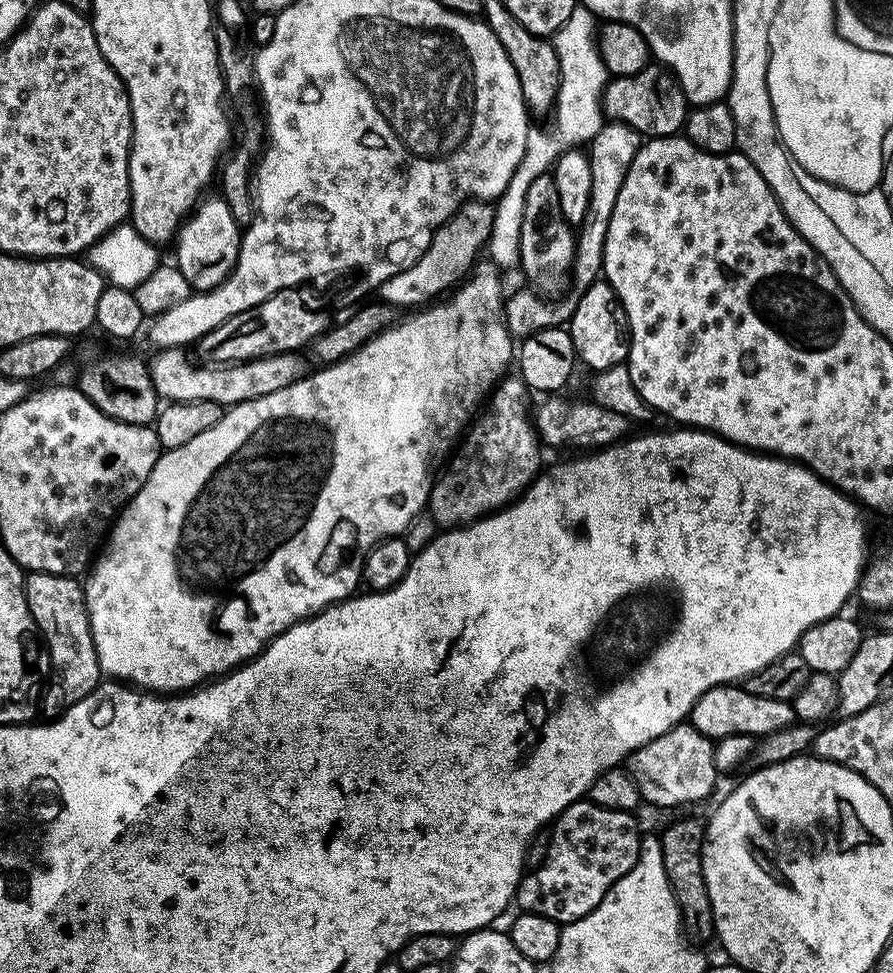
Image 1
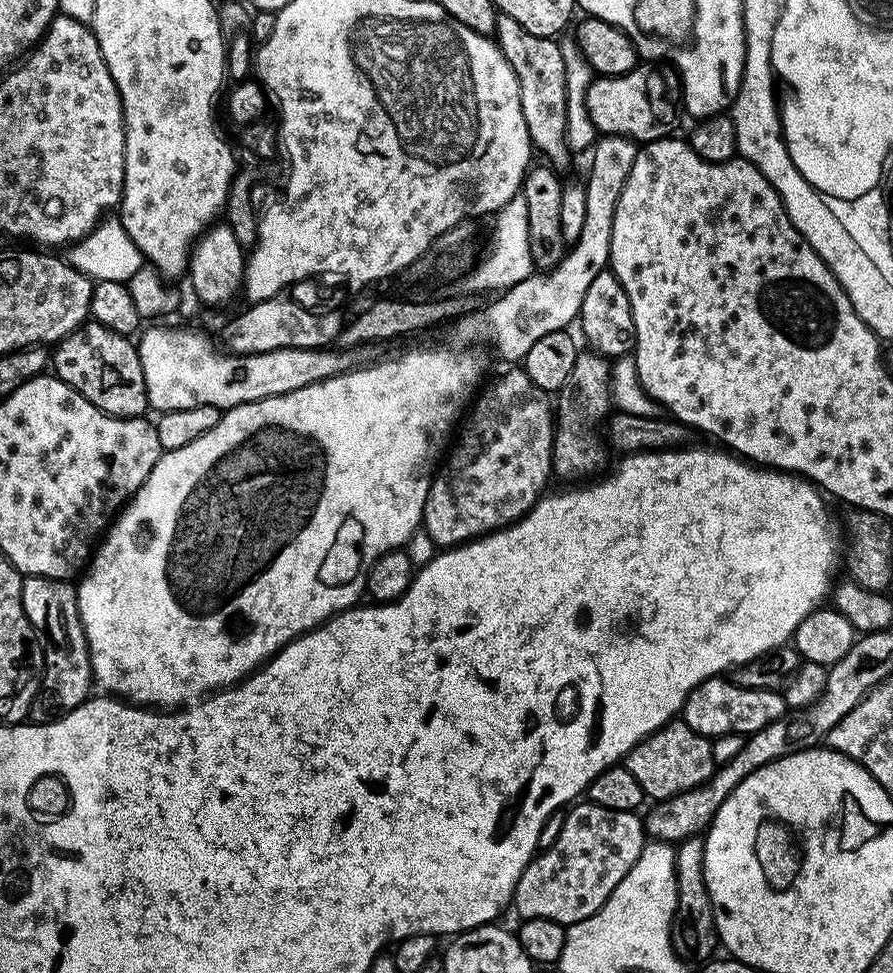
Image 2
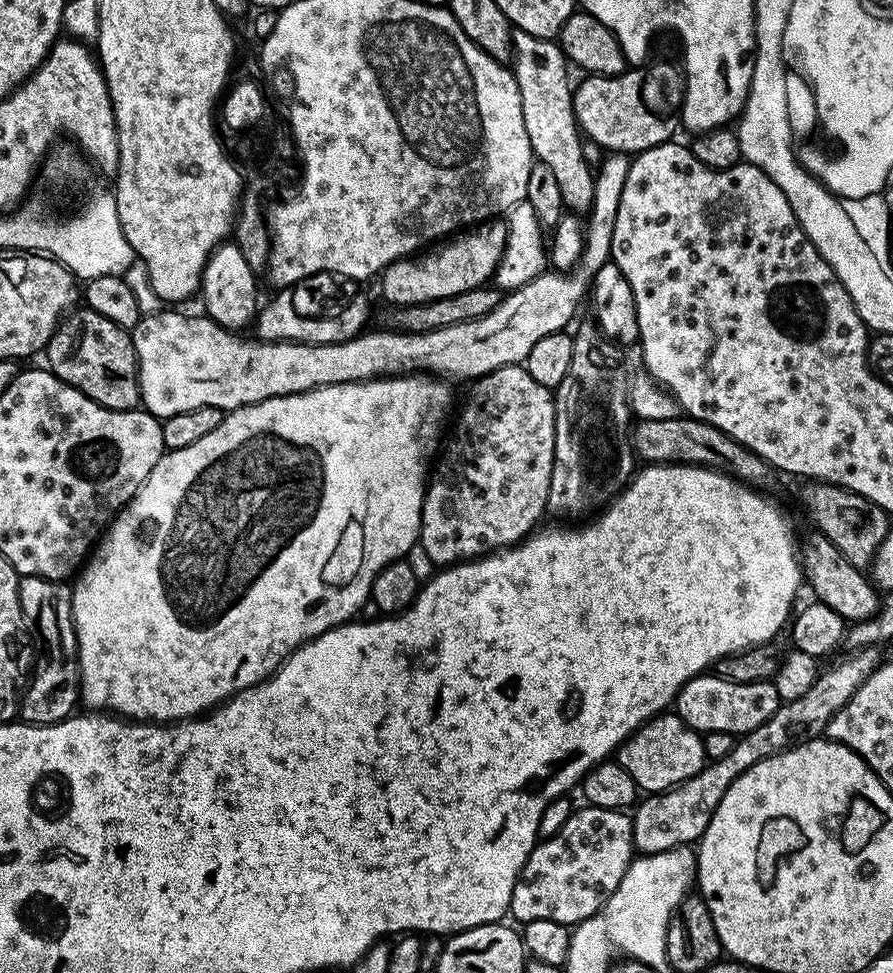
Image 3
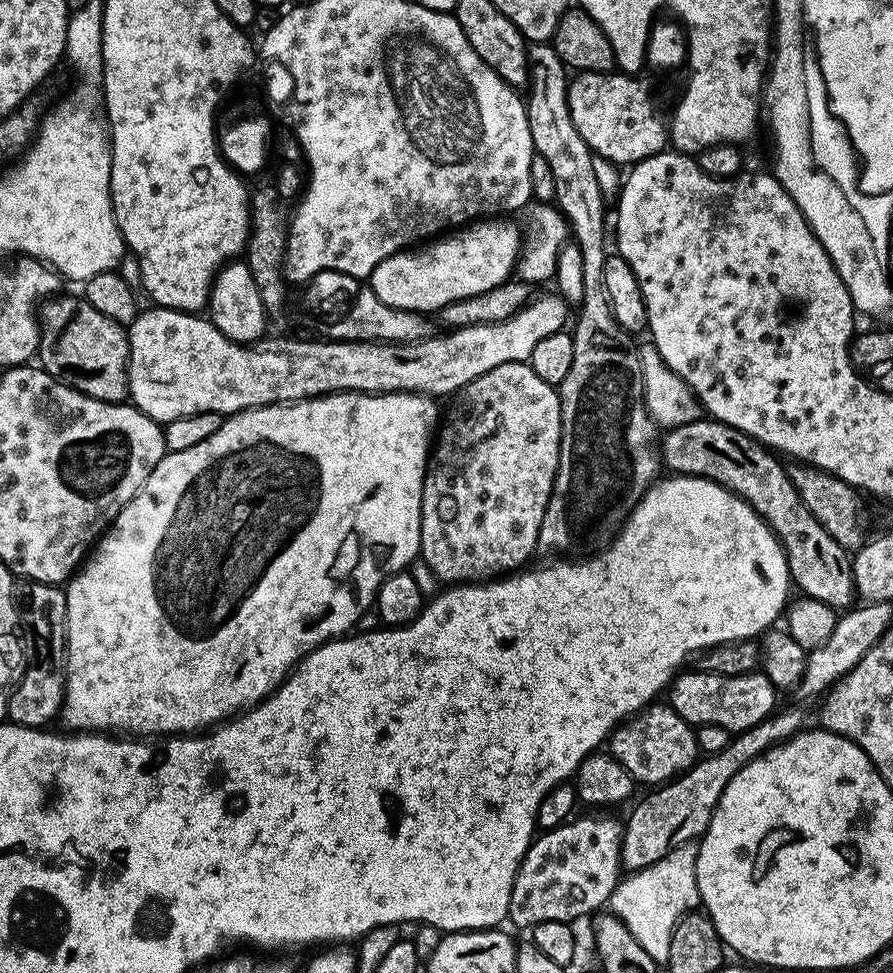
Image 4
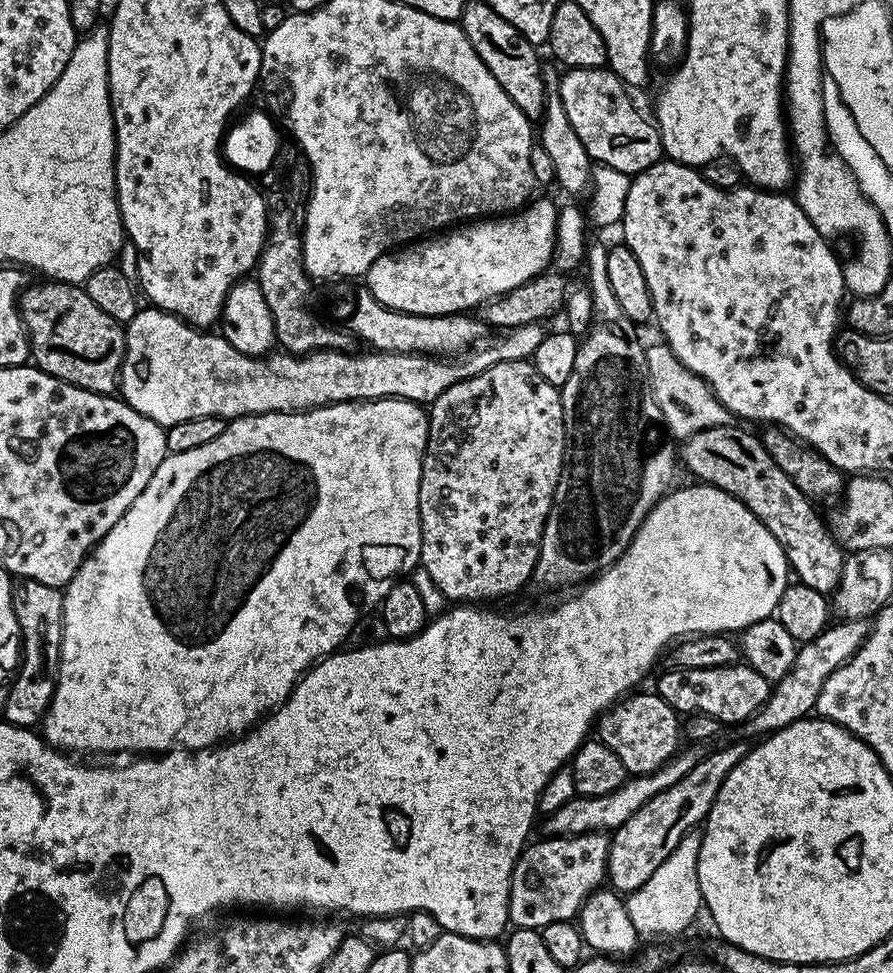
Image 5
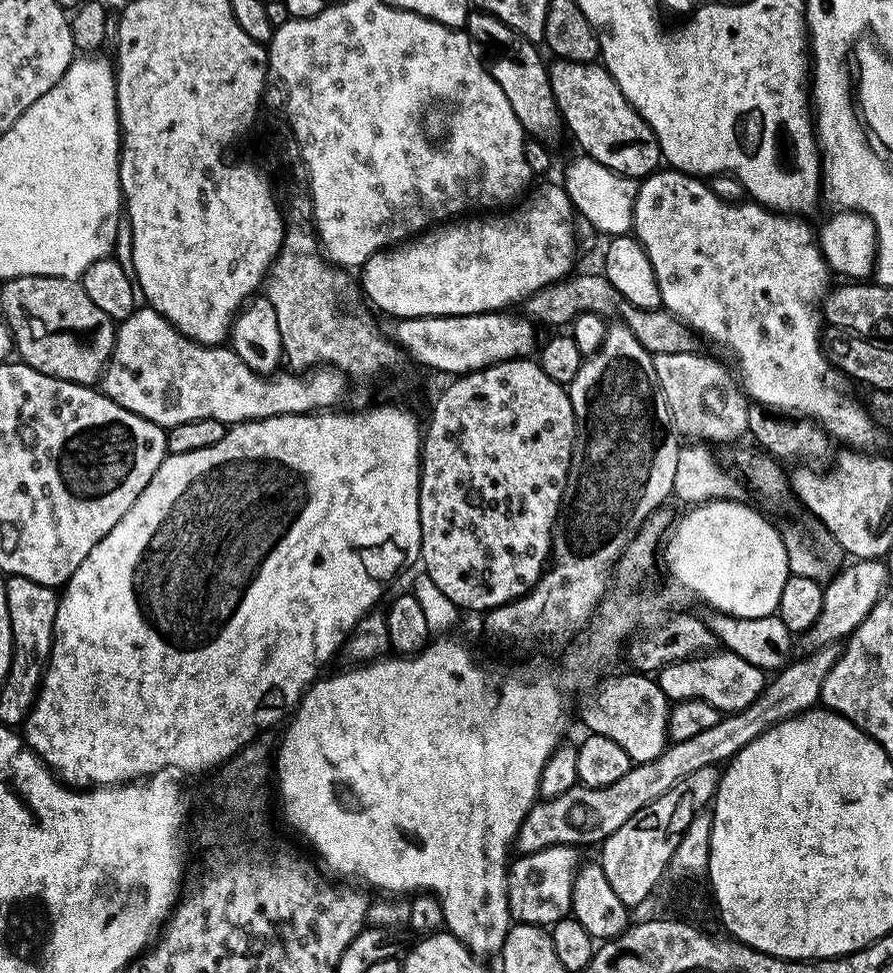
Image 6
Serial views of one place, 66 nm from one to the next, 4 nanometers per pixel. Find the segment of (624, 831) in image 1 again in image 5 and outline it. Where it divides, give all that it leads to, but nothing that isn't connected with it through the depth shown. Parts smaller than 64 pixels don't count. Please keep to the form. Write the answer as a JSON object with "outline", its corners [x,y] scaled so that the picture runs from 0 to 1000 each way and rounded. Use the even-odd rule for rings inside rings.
{"outline":[[[674,855],[651,859],[619,859],[592,866],[573,895],[569,920],[569,945],[578,954],[616,952],[616,948],[641,946],[662,917],[677,908],[681,895],[682,860]]]}

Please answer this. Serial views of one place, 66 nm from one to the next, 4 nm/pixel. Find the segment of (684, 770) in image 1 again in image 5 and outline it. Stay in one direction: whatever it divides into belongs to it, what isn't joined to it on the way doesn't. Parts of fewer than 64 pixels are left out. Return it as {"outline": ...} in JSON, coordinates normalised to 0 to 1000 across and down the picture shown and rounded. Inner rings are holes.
{"outline":[[[709,710],[694,723],[686,724],[671,737],[665,748],[670,760],[692,775],[697,787],[701,787],[703,794],[710,798],[722,798],[737,791],[764,768],[763,737],[733,710],[717,710]]]}

